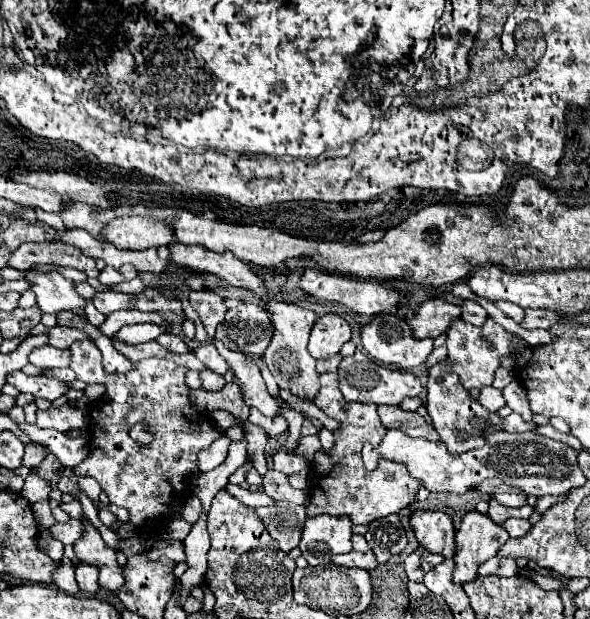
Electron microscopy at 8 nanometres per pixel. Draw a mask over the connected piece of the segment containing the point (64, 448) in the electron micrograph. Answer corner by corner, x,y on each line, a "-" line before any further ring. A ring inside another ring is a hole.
20,423
18,425
32,441
36,443
42,443
48,447
48,451
52,455
56,455
56,459
66,465
66,467
76,467
80,461
86,459
88,455
88,441
84,437
78,437
78,439
70,439
66,437
64,433
60,431
54,431
54,429
40,429
36,425
30,425
30,423

